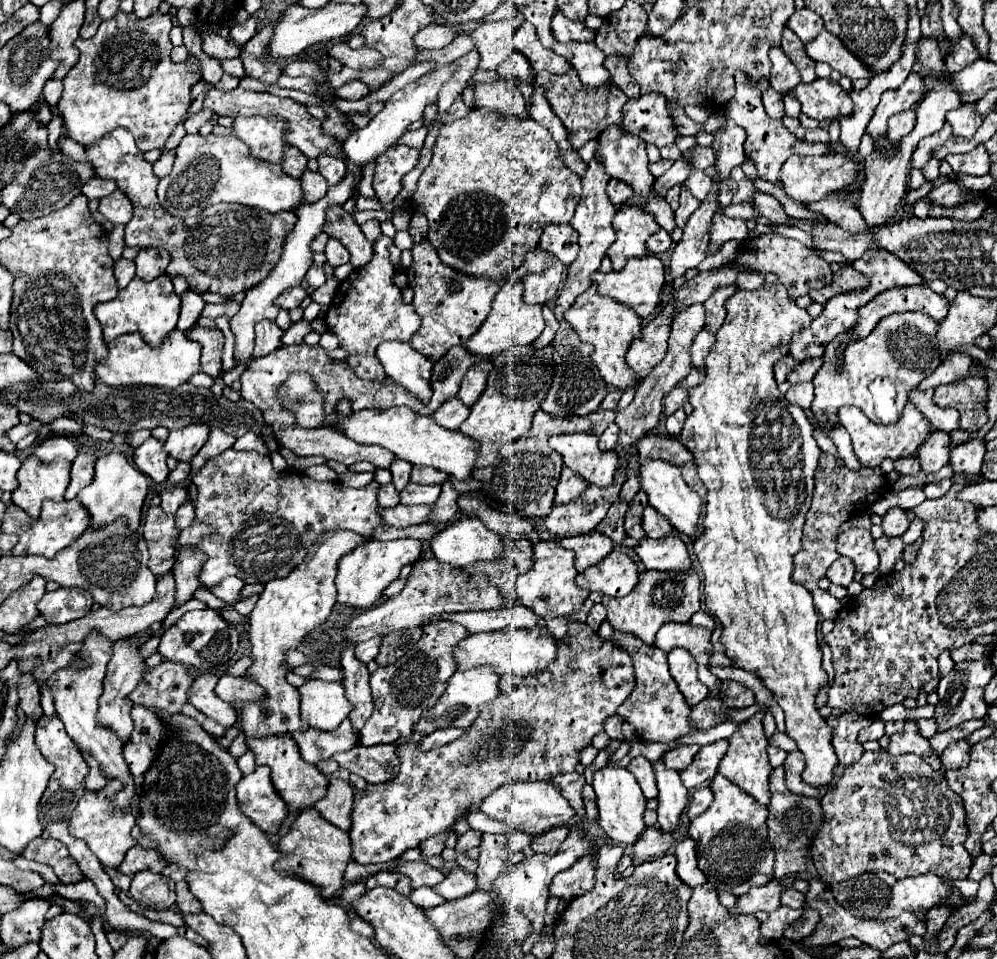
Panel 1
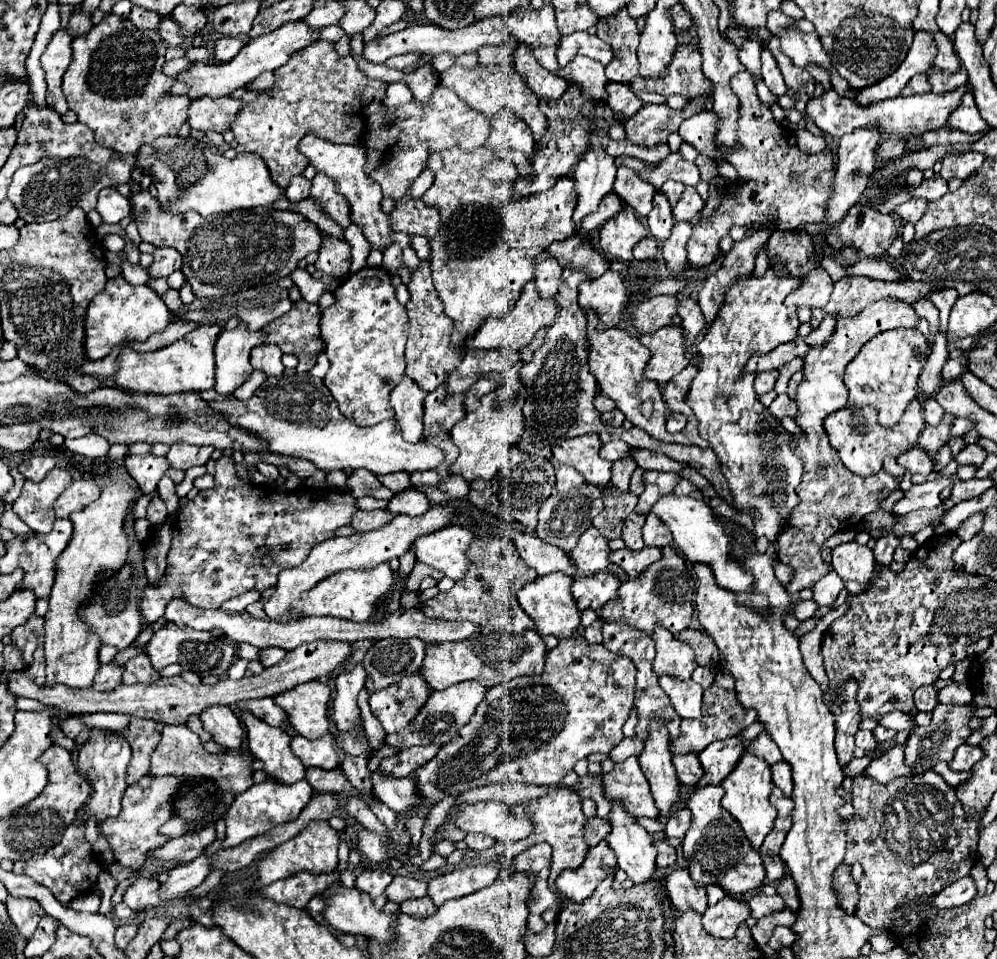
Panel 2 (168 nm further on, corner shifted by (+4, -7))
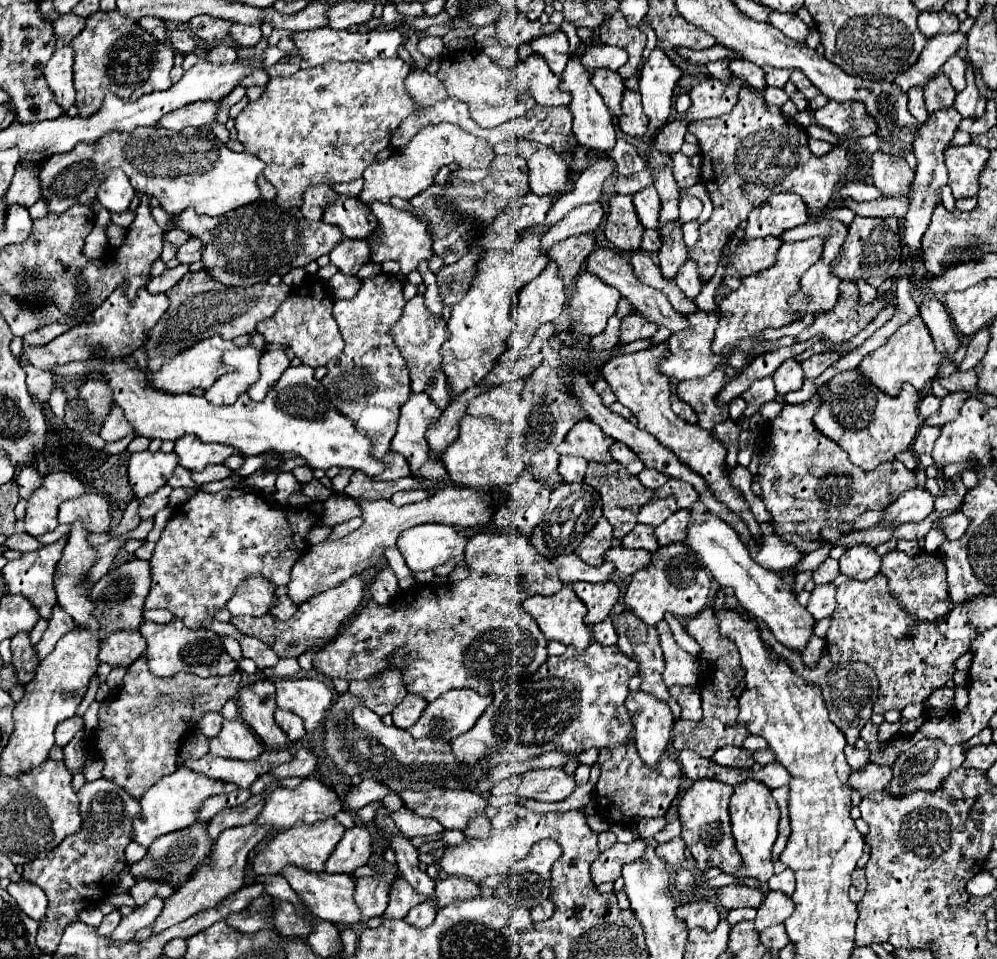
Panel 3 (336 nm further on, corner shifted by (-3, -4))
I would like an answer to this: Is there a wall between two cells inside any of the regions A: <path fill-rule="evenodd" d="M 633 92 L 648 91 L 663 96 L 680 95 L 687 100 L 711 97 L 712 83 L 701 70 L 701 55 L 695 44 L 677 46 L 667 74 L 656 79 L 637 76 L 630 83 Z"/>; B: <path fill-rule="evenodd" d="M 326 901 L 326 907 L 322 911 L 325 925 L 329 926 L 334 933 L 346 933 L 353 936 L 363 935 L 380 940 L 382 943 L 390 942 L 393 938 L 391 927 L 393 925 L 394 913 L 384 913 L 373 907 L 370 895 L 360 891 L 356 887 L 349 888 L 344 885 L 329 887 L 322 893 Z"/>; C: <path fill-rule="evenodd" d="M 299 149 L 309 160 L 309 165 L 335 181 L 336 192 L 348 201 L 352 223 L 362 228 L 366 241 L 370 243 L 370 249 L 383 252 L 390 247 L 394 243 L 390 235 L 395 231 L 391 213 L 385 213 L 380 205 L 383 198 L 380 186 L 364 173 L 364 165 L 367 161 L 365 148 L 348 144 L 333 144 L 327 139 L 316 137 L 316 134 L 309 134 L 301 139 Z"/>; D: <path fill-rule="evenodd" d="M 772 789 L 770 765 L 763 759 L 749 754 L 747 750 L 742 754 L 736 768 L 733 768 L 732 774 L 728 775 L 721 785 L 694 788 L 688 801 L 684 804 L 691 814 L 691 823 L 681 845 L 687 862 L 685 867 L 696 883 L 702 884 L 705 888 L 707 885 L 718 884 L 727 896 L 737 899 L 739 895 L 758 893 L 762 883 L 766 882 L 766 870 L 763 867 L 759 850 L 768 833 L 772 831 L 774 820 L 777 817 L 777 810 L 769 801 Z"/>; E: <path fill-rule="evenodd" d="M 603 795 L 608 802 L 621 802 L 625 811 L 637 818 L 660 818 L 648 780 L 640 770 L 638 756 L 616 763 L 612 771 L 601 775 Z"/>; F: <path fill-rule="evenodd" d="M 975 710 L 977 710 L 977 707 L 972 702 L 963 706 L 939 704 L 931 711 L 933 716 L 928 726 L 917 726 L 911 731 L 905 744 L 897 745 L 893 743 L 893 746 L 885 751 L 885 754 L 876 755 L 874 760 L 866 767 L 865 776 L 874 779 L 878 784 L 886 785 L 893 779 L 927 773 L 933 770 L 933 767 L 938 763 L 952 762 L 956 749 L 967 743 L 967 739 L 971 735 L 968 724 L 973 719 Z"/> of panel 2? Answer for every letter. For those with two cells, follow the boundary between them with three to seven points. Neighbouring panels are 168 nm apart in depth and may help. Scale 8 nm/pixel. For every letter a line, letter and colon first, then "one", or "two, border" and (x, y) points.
A: one
B: one
C: one
D: two, border (721, 785), (724, 791), (720, 799), (721, 806), (736, 821), (749, 845), (758, 852)
E: one
F: two, border (905, 744), (903, 761), (912, 773)

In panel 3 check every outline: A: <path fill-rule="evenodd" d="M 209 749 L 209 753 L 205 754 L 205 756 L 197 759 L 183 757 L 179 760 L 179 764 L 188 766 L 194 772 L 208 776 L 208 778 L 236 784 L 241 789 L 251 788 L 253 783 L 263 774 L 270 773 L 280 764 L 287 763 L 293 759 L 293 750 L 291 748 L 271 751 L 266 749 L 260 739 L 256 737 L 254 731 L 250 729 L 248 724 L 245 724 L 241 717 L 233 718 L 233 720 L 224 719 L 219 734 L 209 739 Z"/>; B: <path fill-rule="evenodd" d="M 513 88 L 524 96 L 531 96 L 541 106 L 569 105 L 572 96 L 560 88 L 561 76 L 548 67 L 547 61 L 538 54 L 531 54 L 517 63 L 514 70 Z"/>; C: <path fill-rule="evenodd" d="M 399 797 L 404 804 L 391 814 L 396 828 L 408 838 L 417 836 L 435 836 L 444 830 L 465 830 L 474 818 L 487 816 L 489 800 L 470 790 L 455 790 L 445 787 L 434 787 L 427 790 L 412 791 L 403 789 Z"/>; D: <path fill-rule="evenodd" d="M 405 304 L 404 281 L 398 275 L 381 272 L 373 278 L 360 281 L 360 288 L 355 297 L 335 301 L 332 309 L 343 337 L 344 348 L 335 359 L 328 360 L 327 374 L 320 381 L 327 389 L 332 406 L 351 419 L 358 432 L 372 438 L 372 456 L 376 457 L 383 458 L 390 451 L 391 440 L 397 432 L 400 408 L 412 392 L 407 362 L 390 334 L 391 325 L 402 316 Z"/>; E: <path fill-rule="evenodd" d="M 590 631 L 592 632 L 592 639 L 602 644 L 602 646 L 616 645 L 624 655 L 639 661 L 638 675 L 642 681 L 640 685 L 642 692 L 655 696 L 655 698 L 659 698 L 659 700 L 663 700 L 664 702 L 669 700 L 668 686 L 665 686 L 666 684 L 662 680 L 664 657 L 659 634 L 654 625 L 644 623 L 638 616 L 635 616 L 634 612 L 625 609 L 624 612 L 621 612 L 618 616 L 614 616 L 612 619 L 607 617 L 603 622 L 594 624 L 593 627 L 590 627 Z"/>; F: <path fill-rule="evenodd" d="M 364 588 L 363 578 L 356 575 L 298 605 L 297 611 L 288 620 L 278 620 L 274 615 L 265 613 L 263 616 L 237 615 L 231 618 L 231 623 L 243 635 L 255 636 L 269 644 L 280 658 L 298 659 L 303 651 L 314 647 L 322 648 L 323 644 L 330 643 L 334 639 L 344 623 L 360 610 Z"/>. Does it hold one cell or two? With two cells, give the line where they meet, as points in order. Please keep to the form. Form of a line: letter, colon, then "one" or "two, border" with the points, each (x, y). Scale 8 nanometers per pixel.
A: two, border (265, 748), (253, 759), (227, 758), (215, 753), (209, 753)
B: one
C: two, border (404, 807), (408, 807), (421, 816), (434, 817), (446, 828)
D: one
E: two, border (612, 619), (611, 623), (617, 637), (617, 644)
F: one

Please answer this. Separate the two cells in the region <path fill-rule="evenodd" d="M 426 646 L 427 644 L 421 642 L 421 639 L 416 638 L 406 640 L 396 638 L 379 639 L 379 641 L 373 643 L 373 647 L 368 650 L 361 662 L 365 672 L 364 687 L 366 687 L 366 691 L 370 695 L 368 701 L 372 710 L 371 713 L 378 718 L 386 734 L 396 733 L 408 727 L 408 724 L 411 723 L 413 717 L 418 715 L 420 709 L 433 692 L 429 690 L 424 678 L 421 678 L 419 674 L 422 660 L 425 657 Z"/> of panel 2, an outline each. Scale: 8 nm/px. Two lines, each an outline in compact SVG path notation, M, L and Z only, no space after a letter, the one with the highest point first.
M379 639L368 650L361 665L368 694L391 687L420 670L427 644L421 639Z
M419 672L402 678L391 687L369 694L370 709L386 734L401 731L411 723L433 691Z

